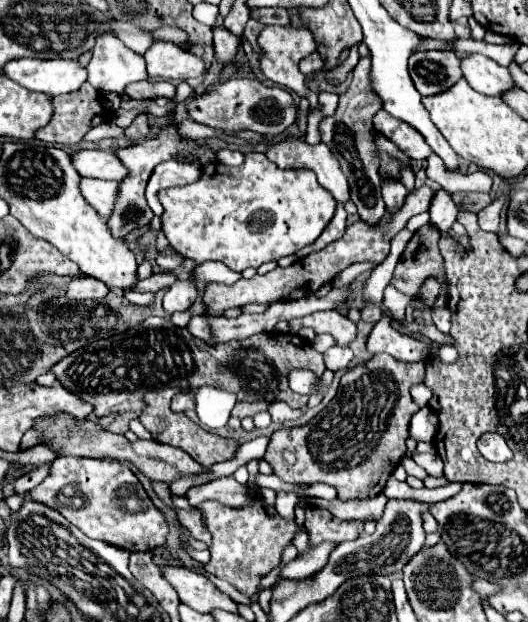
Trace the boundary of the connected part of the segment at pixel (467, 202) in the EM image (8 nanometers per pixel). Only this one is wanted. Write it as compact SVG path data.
M454 193L454 201L462 211L472 211L472 213L478 213L492 203L488 193Z

